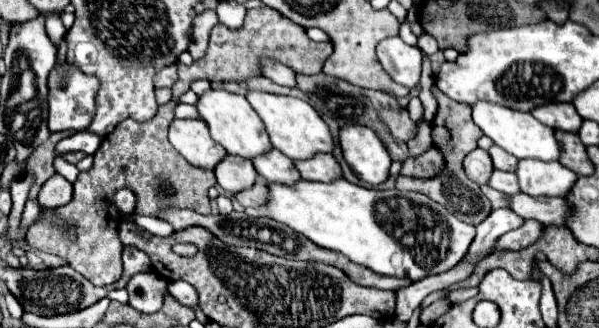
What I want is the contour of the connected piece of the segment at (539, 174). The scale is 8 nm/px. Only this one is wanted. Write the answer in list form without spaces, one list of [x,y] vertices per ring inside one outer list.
[[[536,159],[518,161],[516,175],[522,193],[530,197],[568,197],[578,175],[558,161],[544,163]]]

